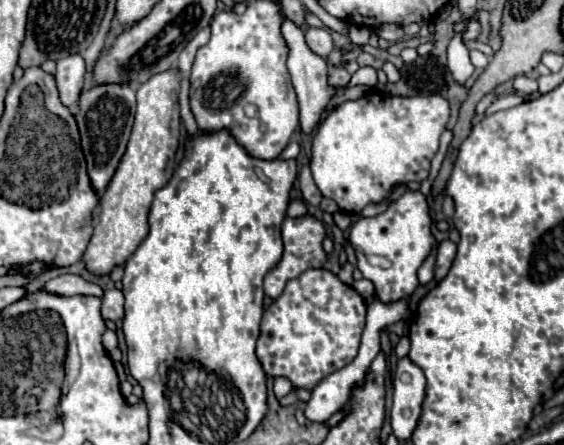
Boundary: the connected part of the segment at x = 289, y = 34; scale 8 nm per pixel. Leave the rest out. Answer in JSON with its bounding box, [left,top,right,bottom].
[282,18,334,132]

